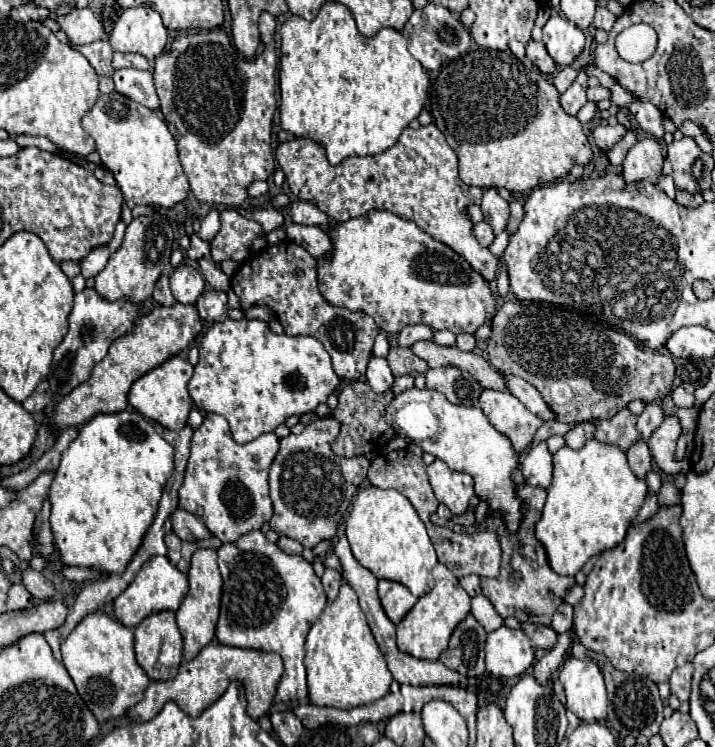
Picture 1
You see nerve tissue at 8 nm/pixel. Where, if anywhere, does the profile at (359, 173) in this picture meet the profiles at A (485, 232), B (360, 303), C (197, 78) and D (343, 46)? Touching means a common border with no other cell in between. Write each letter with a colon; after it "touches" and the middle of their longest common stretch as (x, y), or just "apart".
A: touches (476, 238)
B: touches (424, 232)
C: touches (274, 157)
D: touches (348, 156)

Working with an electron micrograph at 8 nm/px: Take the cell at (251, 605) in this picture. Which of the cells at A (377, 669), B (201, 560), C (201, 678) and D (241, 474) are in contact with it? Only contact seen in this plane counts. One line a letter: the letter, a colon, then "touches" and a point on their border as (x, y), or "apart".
A: touches (304, 653)
B: touches (221, 592)
C: touches (260, 650)
D: touches (241, 536)

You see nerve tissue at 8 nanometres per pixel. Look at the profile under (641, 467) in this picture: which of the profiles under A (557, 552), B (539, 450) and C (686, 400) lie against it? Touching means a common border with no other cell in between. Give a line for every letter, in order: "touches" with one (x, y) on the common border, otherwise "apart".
A: touches (630, 468)
B: apart
C: apart

